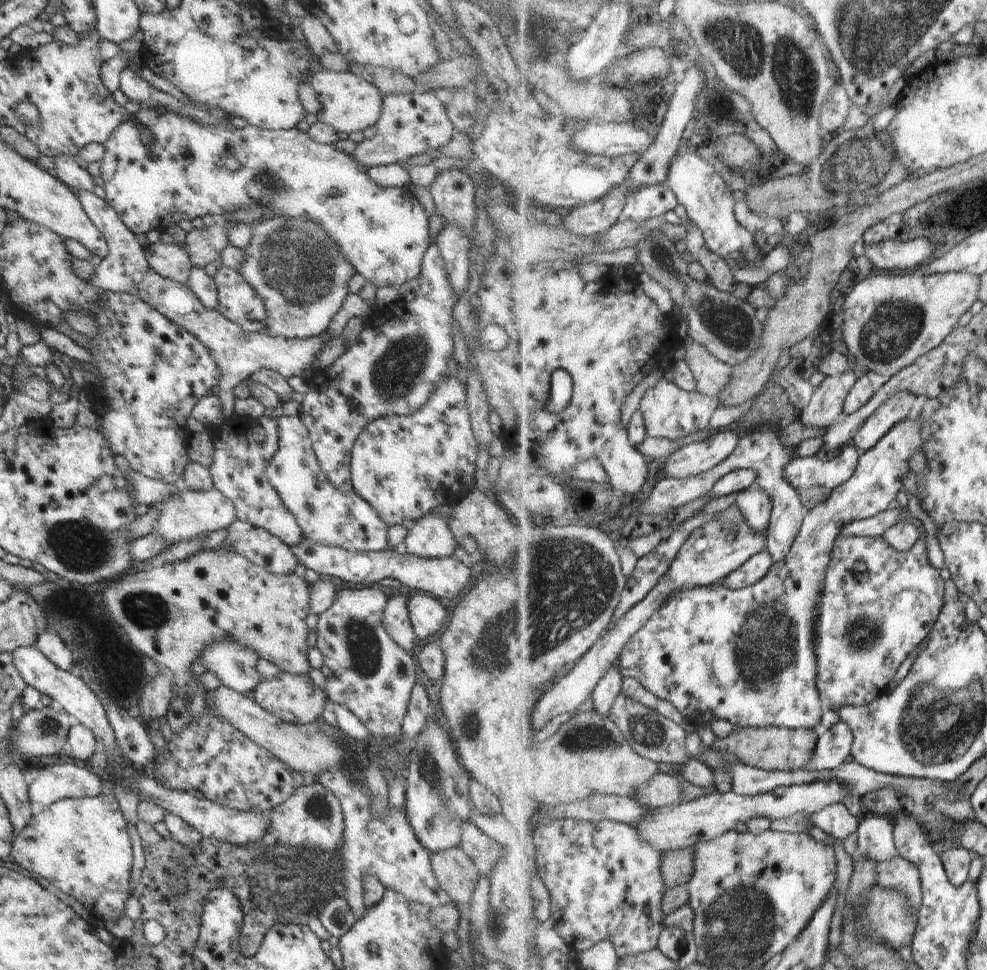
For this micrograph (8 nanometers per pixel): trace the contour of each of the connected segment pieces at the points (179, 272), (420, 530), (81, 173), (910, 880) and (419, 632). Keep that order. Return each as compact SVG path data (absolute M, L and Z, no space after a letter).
M161 242L145 248L146 260L160 276L187 284L193 266L189 254L182 245L167 245Z
M430 512L411 525L403 543L408 553L439 559L451 557L459 542L449 527L449 519Z
M56 155L51 159L55 160L54 176L60 179L66 186L73 191L88 191L93 193L96 183L94 177L88 169L78 165L77 159L72 155Z
M898 857L877 864L878 884L886 888L906 891L913 911L919 916L924 891L920 869L907 858Z
M414 595L408 597L409 621L418 640L434 640L434 634L448 622L448 612L433 596Z

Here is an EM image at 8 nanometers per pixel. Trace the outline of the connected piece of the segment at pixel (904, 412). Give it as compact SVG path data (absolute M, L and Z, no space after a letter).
M910 391L899 392L861 426L854 436L854 444L861 454L871 451L897 424L910 416L916 397Z

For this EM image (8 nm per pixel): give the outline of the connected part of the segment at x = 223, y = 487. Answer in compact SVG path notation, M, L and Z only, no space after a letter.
M235 414L224 419L212 435L214 452L208 470L213 487L232 502L238 519L263 528L289 547L295 547L303 540L303 532L265 475L265 468L279 447L277 421L277 414L255 419Z

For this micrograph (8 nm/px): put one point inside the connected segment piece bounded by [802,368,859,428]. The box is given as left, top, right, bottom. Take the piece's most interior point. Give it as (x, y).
(828, 404)

